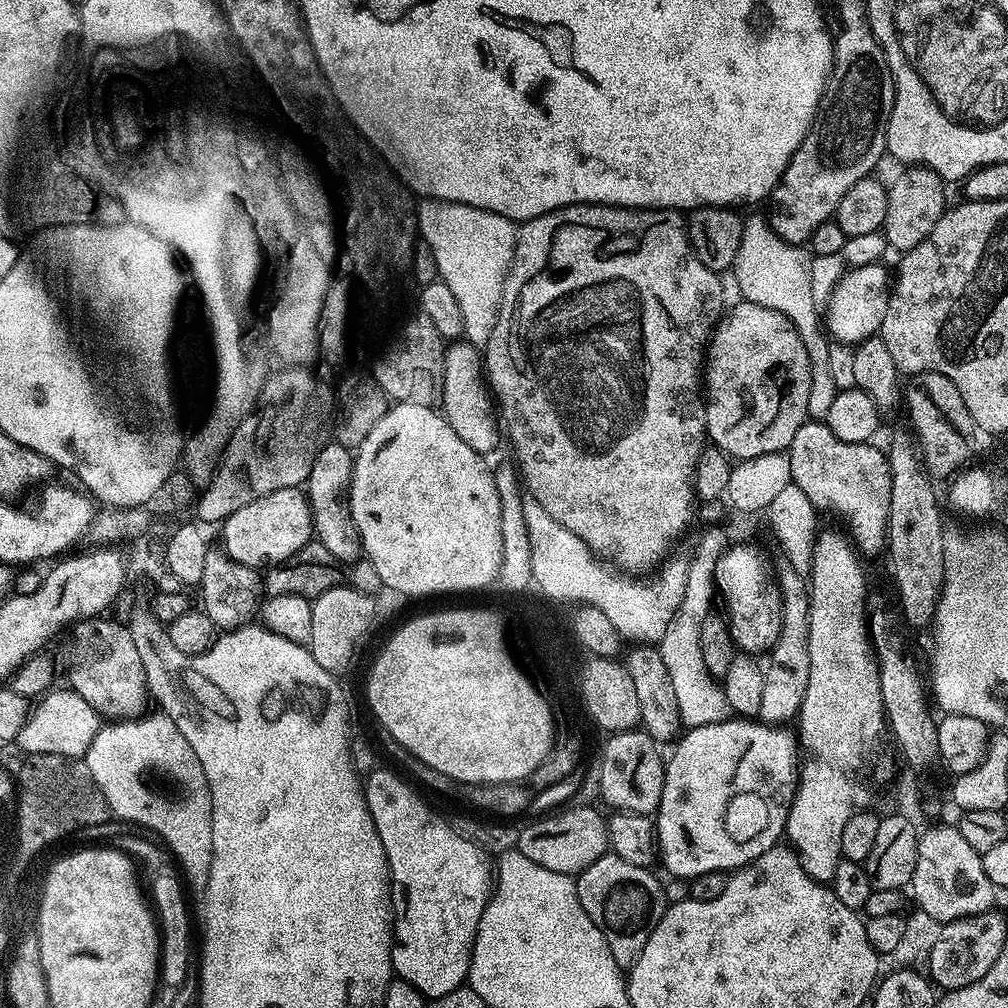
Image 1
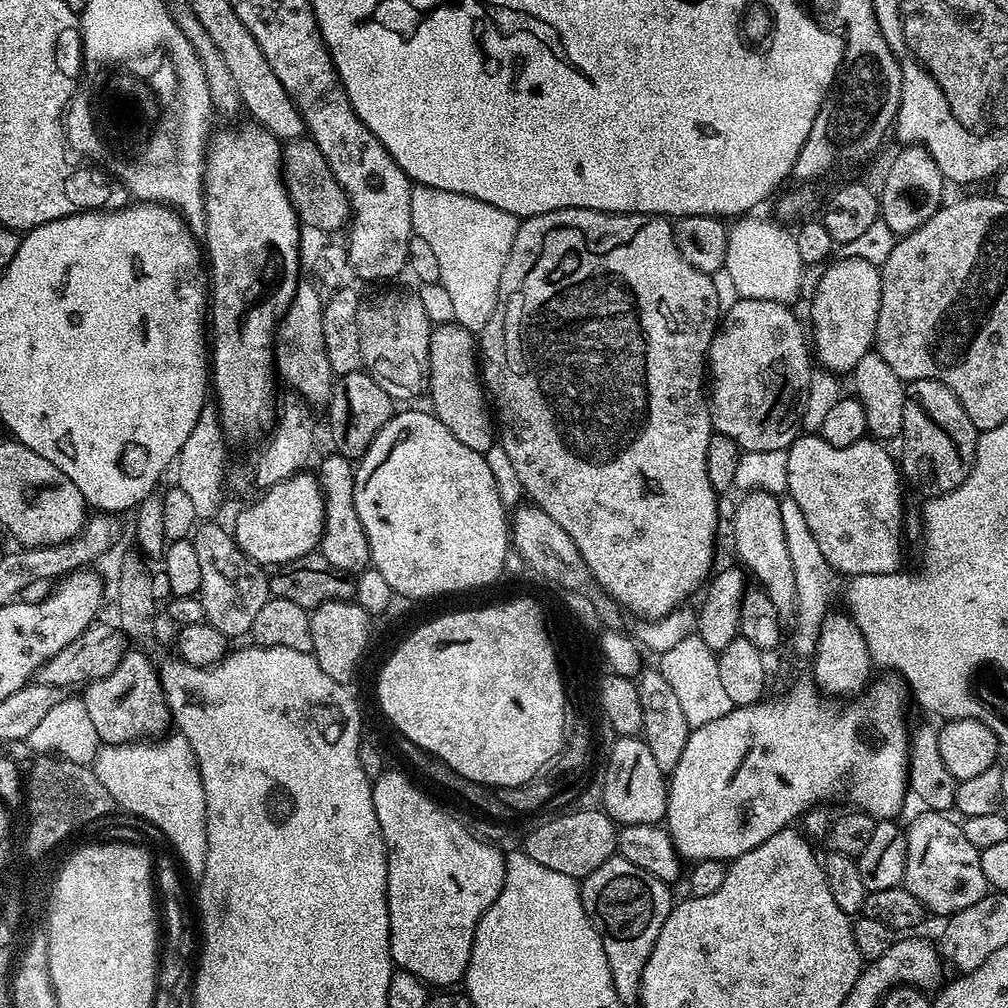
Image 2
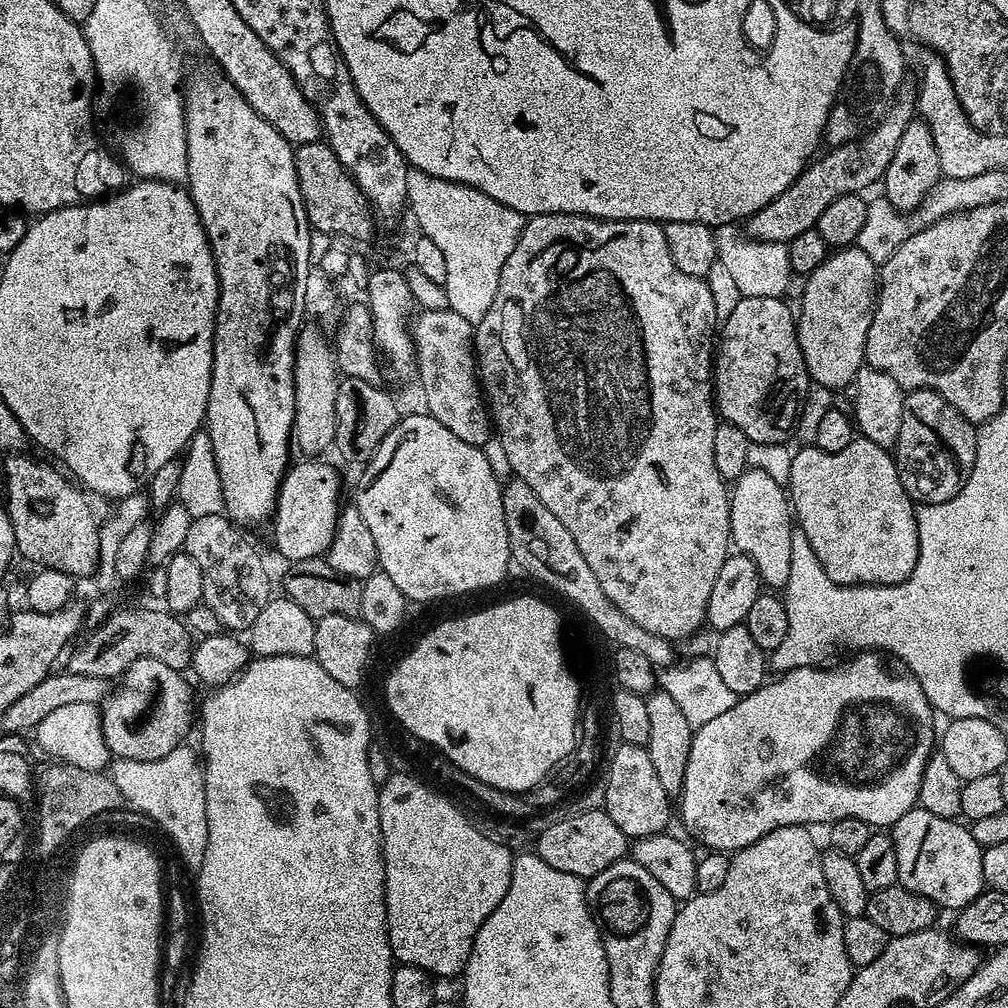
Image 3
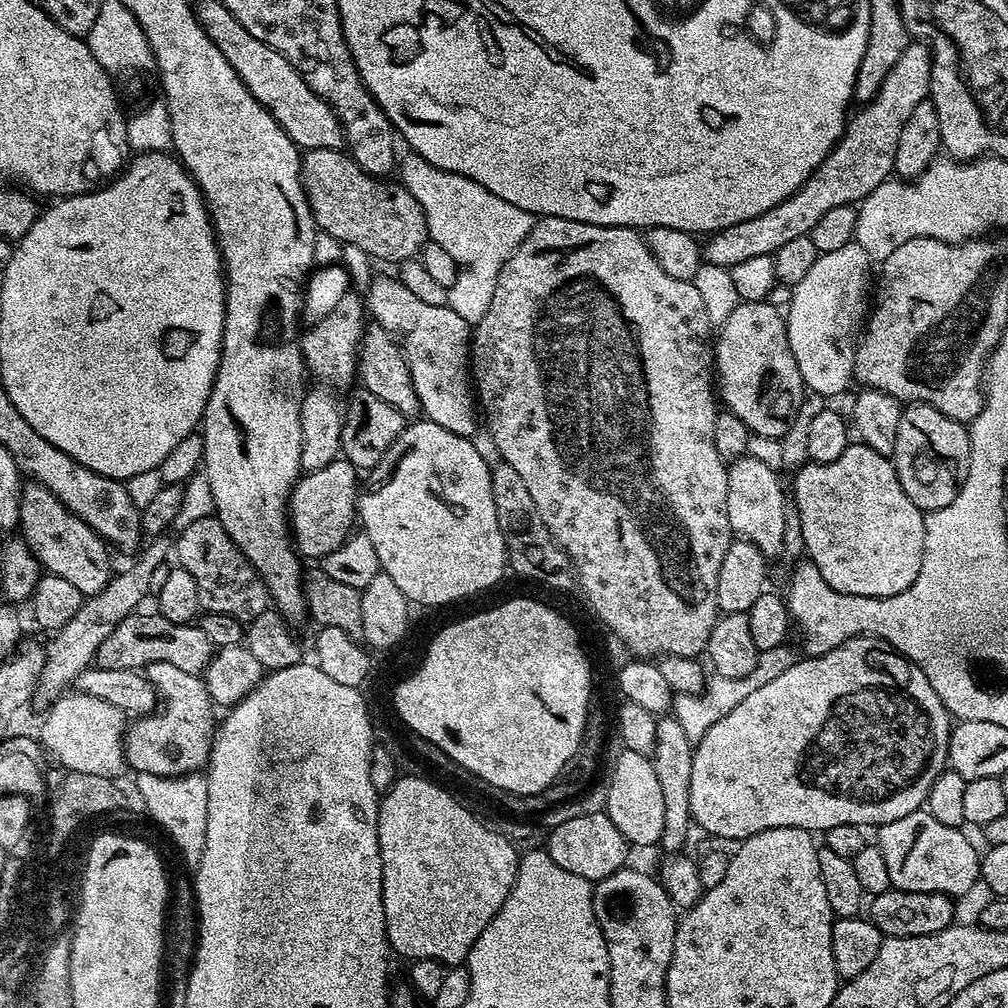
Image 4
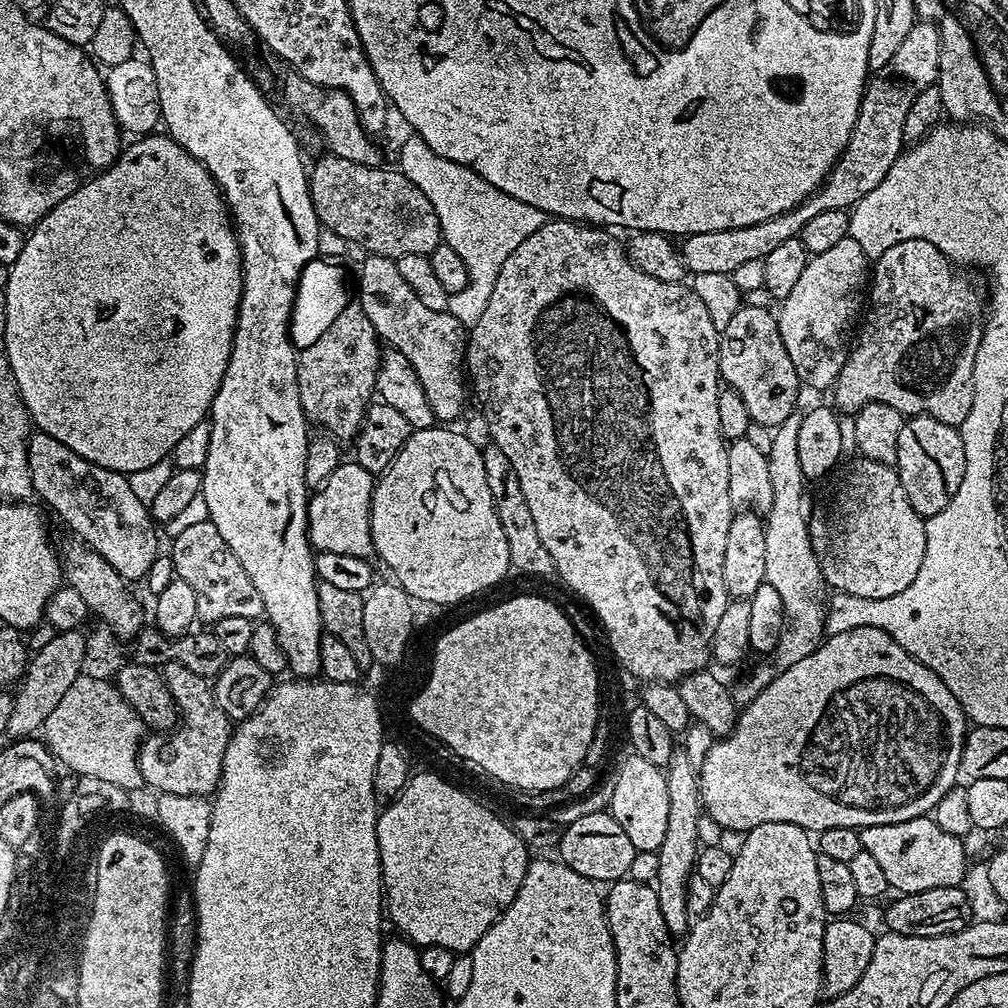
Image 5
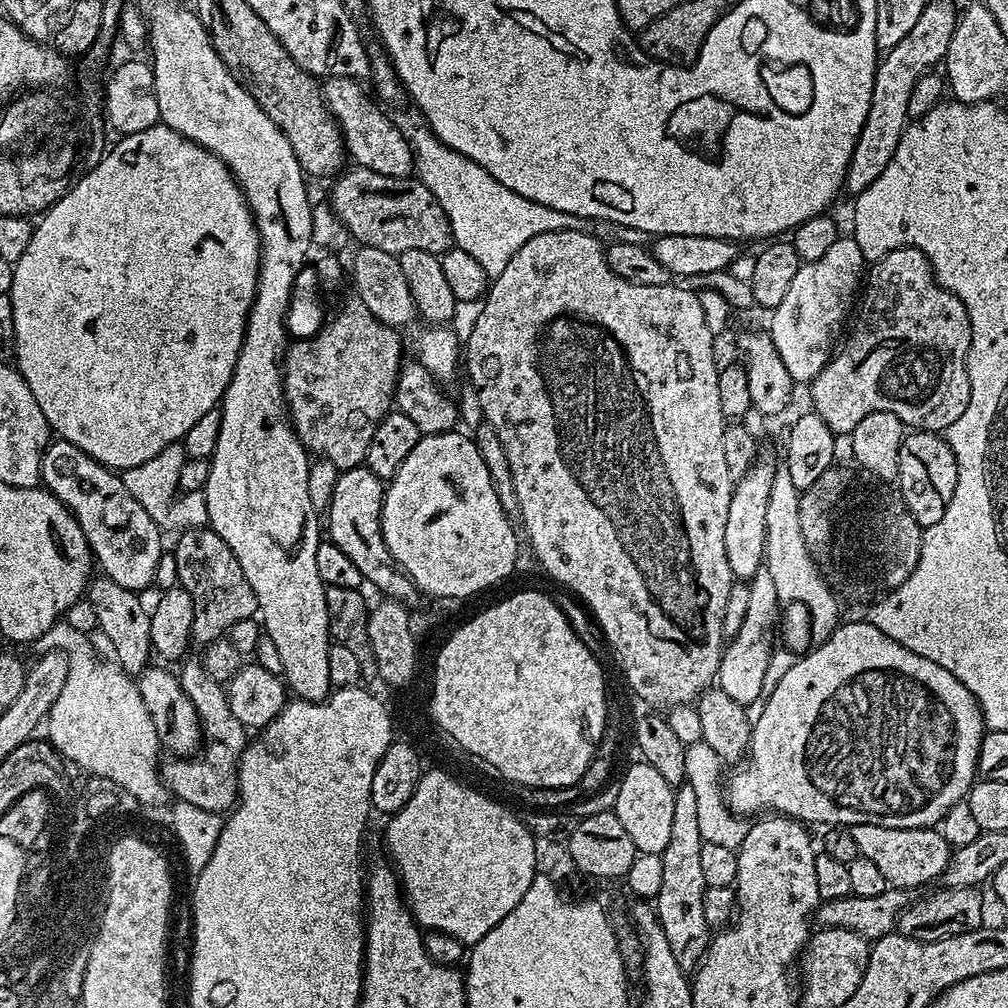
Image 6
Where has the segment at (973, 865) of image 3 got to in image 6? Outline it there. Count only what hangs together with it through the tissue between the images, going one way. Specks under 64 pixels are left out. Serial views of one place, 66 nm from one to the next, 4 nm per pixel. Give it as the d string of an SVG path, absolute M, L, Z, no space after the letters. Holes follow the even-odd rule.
M853 824L850 828L861 856L878 866L882 878L893 889L920 888L931 880L939 881L951 859L953 849L935 827L891 828L877 824Z

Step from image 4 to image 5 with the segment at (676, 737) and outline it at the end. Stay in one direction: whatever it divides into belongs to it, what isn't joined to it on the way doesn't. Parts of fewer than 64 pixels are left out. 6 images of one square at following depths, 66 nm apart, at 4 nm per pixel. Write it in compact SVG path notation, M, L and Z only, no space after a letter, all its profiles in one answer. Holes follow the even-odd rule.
M683 746L673 747L672 757L664 777L666 778L666 791L670 798L670 811L668 821L666 821L666 835L662 837L662 846L654 856L654 860L660 863L656 868L654 887L658 902L661 903L666 926L673 934L684 934L690 927L690 915L687 908L688 880L693 876L696 856L702 847L698 838L698 818L702 814L702 805L698 766L690 762Z

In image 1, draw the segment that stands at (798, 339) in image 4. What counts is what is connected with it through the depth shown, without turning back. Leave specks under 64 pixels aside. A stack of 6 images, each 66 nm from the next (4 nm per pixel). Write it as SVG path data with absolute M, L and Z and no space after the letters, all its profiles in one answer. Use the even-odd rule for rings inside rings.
M877 262L849 267L848 273L833 286L832 297L828 300L828 316L826 312L826 328L833 341L855 346L879 333L882 318L886 318L890 291L890 272L882 265Z

